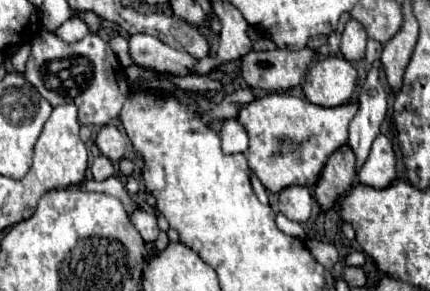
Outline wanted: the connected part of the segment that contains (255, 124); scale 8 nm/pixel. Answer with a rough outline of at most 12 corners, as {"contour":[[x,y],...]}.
{"contour":[[287,93],[243,105],[251,171],[271,193],[313,185],[357,103]]}

